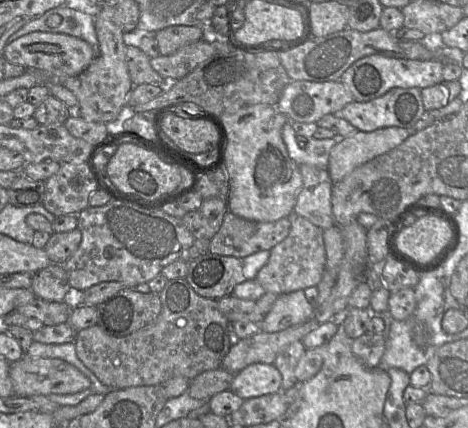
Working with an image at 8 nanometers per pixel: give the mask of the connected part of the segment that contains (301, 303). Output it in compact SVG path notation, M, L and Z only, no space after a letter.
M303 290L282 294L264 316L260 329L268 333L283 331L305 322L313 313L314 307L307 300Z

